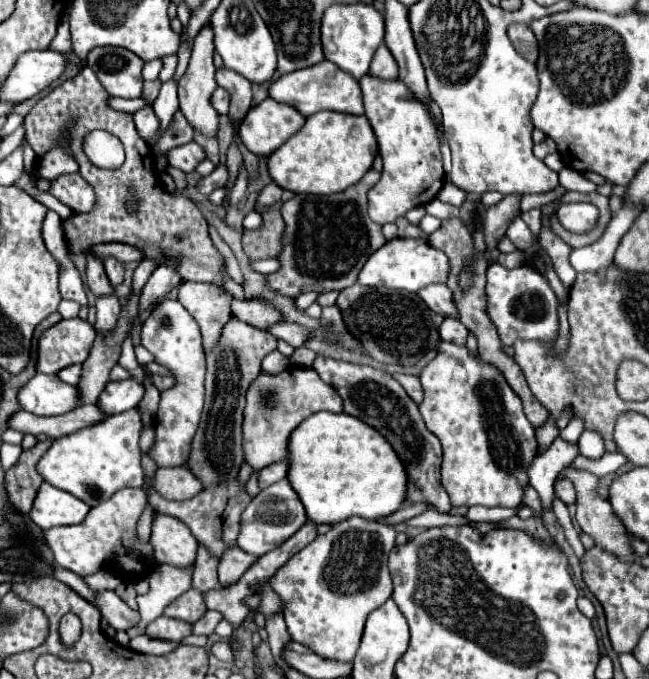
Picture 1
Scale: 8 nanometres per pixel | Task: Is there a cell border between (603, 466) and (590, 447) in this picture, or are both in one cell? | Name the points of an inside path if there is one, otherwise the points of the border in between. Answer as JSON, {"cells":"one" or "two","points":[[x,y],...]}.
{"cells":"two","points":[[579,455],[582,455],[584,458],[589,459],[600,459],[606,453]]}

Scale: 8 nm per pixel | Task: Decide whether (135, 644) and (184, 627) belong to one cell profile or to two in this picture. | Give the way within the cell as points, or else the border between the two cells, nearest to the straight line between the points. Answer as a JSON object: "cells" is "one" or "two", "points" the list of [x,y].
{"cells":"two","points":[[146,634],[146,636],[149,636],[153,639],[179,643]]}

